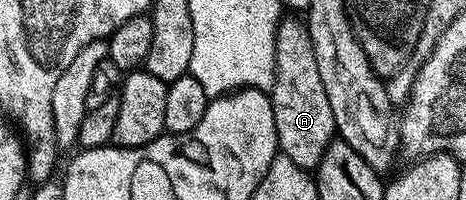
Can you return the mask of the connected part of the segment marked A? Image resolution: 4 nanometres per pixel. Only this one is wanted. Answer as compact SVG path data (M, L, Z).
M303 21L287 22L279 39L274 84L270 91L276 145L279 153L290 156L294 164L312 172L319 166L328 146L334 141L334 112L330 112L330 100L326 100L322 76L318 76L318 60L314 56L314 44L310 40L307 25Z

